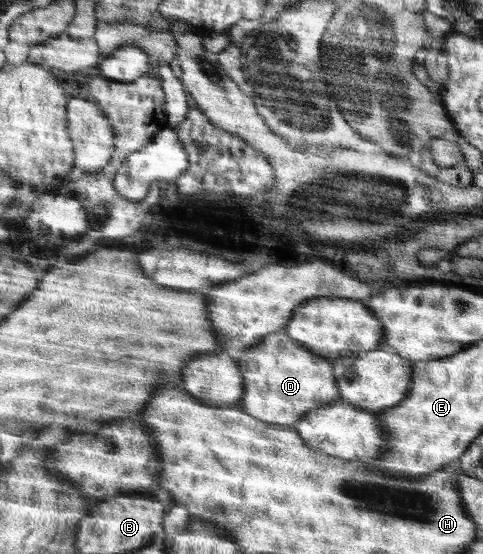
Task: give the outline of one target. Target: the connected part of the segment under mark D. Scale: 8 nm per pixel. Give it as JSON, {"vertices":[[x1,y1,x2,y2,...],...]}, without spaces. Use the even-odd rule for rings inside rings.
{"vertices":[[284,329,274,332,273,335,267,335,261,343,251,347,249,351,245,351,235,361,244,378,244,391,239,407,267,424,294,426,307,413,339,399,341,389,339,389,337,377,335,377,334,361,311,352,301,342,293,340]]}

